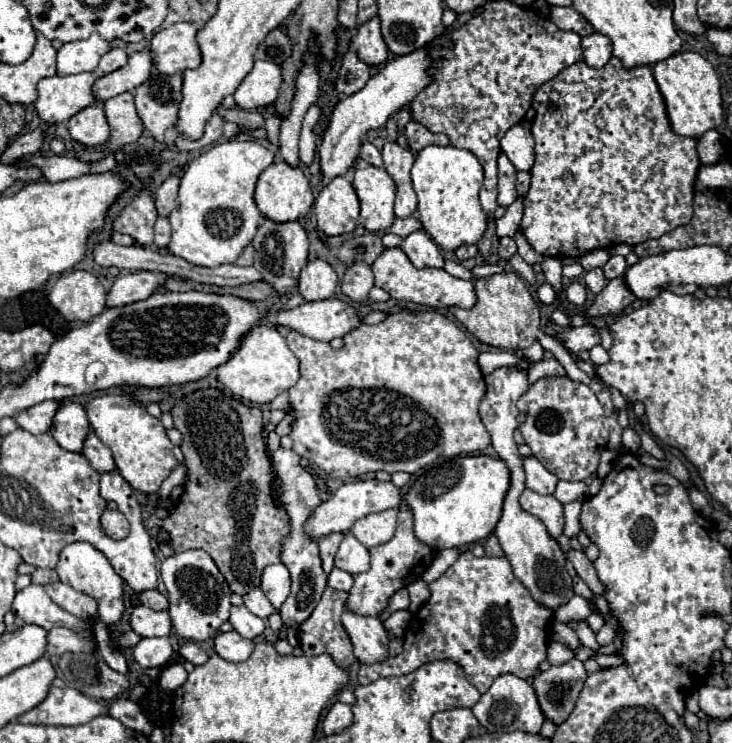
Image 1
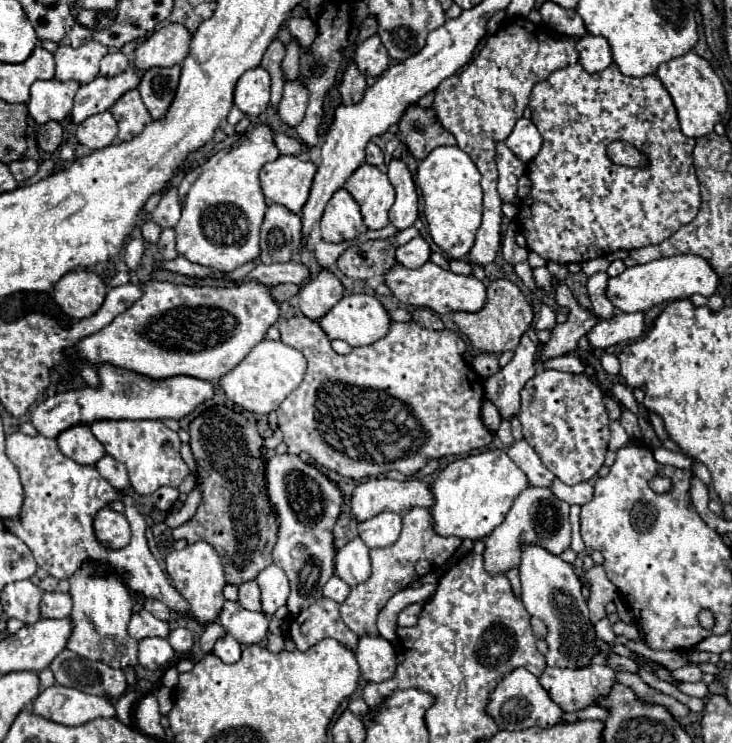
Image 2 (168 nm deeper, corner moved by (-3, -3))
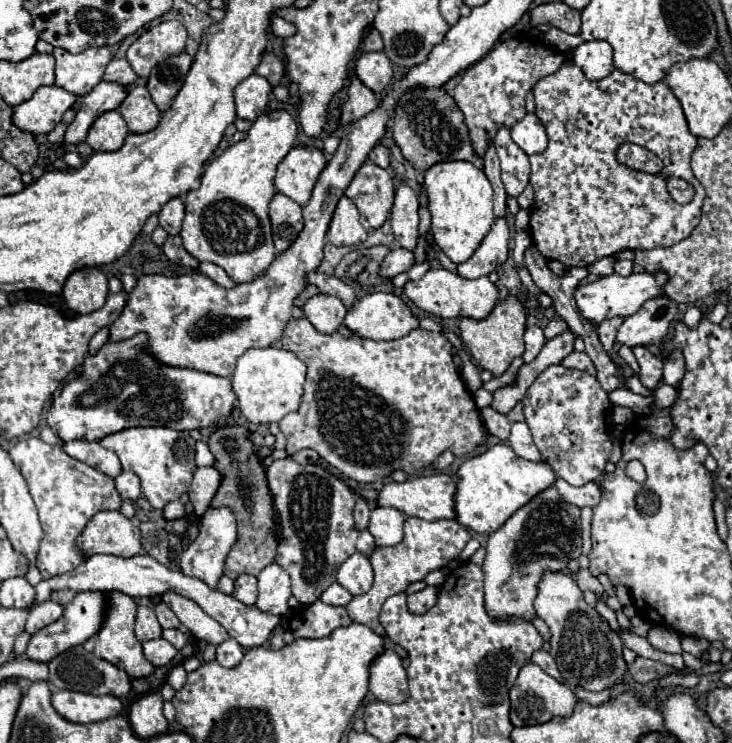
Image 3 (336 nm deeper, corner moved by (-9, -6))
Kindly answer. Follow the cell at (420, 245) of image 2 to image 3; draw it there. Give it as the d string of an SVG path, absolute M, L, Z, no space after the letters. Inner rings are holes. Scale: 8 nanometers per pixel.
M393 249L387 253L387 257L381 261L381 269L379 275L383 279L393 279L395 275L409 271L413 267L413 253L407 249Z

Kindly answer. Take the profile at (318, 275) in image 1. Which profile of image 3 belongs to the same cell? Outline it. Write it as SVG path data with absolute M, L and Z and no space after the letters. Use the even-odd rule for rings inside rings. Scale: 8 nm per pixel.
M319 293L303 305L303 313L319 333L335 333L343 325L347 309L341 299Z

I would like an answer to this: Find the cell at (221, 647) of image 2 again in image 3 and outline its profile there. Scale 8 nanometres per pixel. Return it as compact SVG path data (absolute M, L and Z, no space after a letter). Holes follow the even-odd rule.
M227 639L217 647L217 663L223 667L235 667L243 659L243 647L235 639Z

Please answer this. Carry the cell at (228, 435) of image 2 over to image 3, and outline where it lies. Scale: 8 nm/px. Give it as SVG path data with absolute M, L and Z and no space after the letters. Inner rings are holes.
M239 425L217 429L209 439L209 447L217 459L215 467L223 475L221 487L215 499L211 501L211 505L213 507L225 505L233 509L233 513L237 515L237 529L239 529L239 539L225 559L225 575L229 575L231 579L235 579L241 573L257 575L261 569L265 569L275 561L275 551L277 551L277 539L273 531L275 529L273 501L267 487L265 469L257 459L257 455L253 453L253 443L249 441L247 429Z

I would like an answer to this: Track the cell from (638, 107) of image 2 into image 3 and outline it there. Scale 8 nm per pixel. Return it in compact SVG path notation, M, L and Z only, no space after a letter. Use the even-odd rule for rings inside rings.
M567 61L559 71L543 77L533 87L537 117L547 129L549 145L543 153L531 155L531 185L535 189L535 203L531 207L531 239L535 247L547 257L565 263L567 267L589 267L591 263L617 255L623 249L657 249L671 247L699 225L701 205L705 199L703 185L691 171L691 153L697 147L697 137L689 133L679 99L671 93L667 83L659 81L647 85L629 73L613 71L601 81L589 81L583 71ZM623 143L635 143L653 151L665 163L661 173L645 173L629 169L617 161L617 149ZM669 177L681 177L695 187L693 201L679 205L667 191Z

